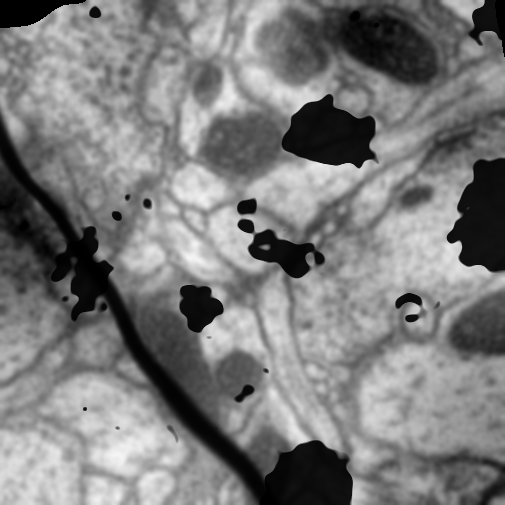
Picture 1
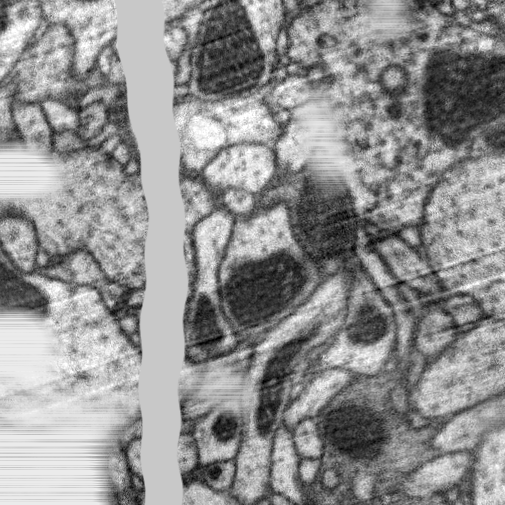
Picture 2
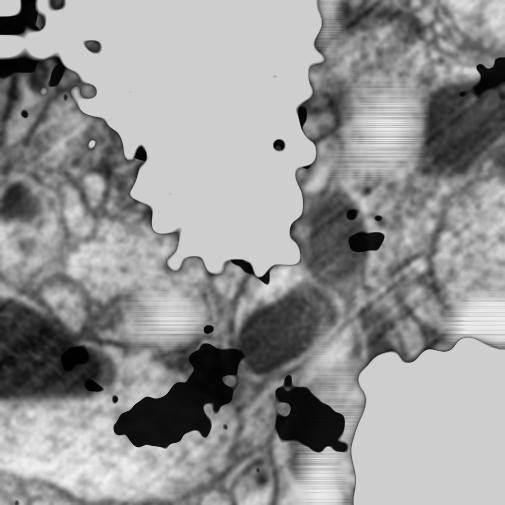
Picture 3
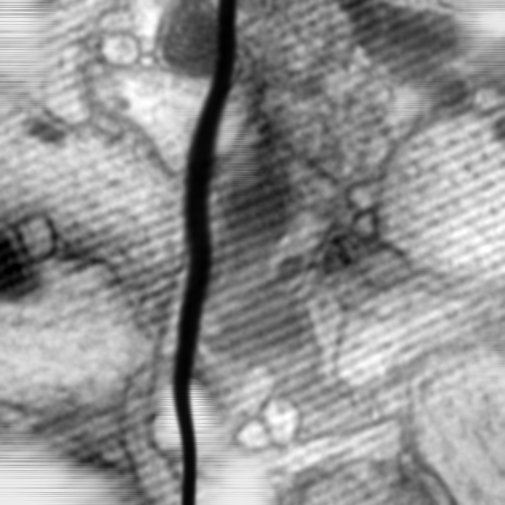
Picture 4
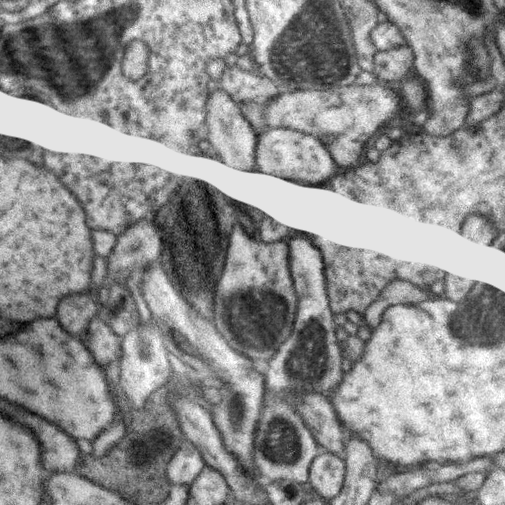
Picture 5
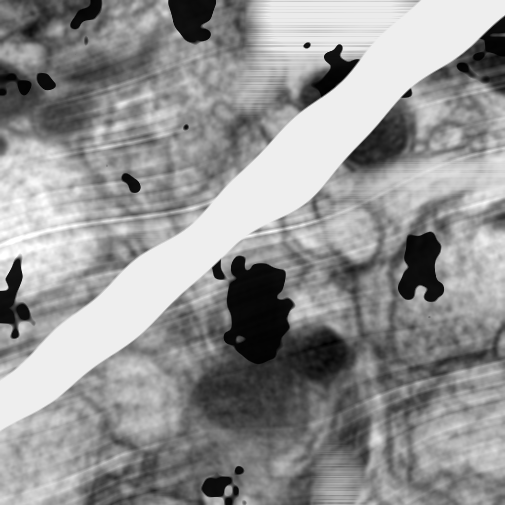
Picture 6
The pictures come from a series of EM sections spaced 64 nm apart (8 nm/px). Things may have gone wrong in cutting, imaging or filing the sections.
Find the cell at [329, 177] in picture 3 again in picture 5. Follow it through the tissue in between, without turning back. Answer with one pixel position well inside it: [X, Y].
[231, 138]

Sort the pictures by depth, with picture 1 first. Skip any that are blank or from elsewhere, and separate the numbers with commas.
1, 6, 4, 5, 2, 3

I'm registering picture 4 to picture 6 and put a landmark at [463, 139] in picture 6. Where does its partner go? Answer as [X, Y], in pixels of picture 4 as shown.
[100, 51]

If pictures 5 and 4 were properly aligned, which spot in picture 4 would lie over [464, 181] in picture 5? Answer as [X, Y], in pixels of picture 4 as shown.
[47, 173]

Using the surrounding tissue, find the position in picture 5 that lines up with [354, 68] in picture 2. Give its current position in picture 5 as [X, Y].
[170, 46]

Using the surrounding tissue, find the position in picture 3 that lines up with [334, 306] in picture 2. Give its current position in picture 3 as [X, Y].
[349, 344]

